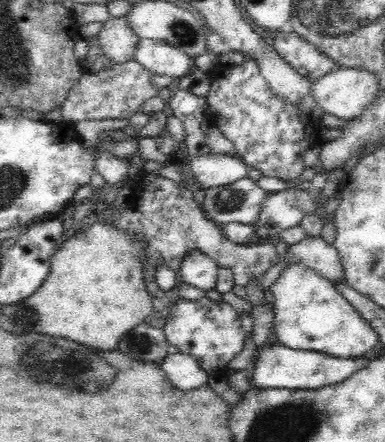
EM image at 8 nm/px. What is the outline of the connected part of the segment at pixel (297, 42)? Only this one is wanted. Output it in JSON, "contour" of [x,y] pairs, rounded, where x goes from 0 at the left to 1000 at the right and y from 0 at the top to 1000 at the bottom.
{"contour":[[[722,68],[706,90],[701,106],[712,106],[722,127],[805,188],[821,186],[823,179],[873,154],[868,138],[842,127],[842,120],[810,111],[810,102],[779,88],[764,70],[738,75]]]}

